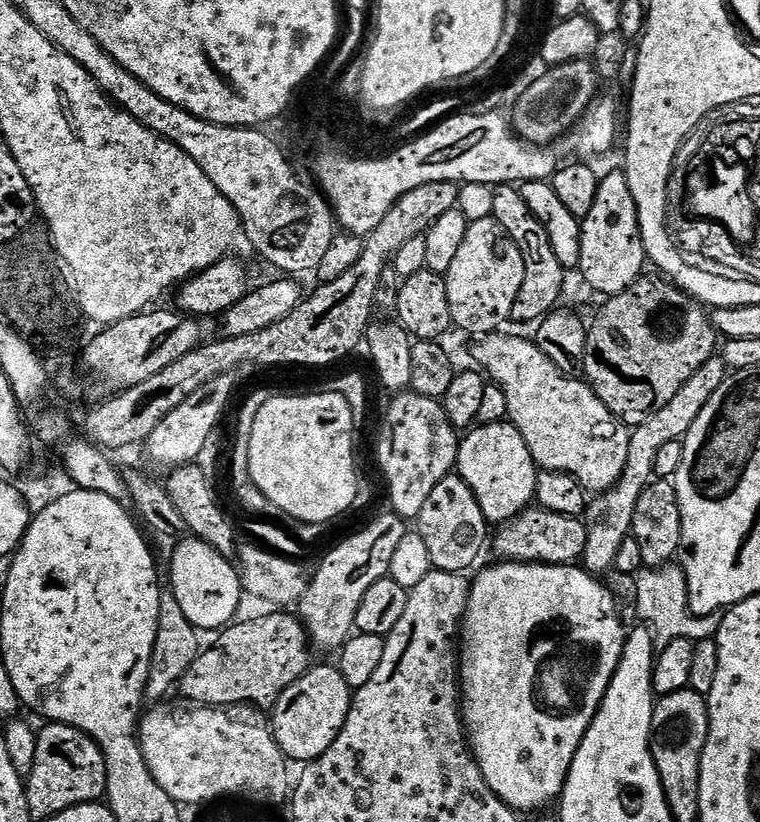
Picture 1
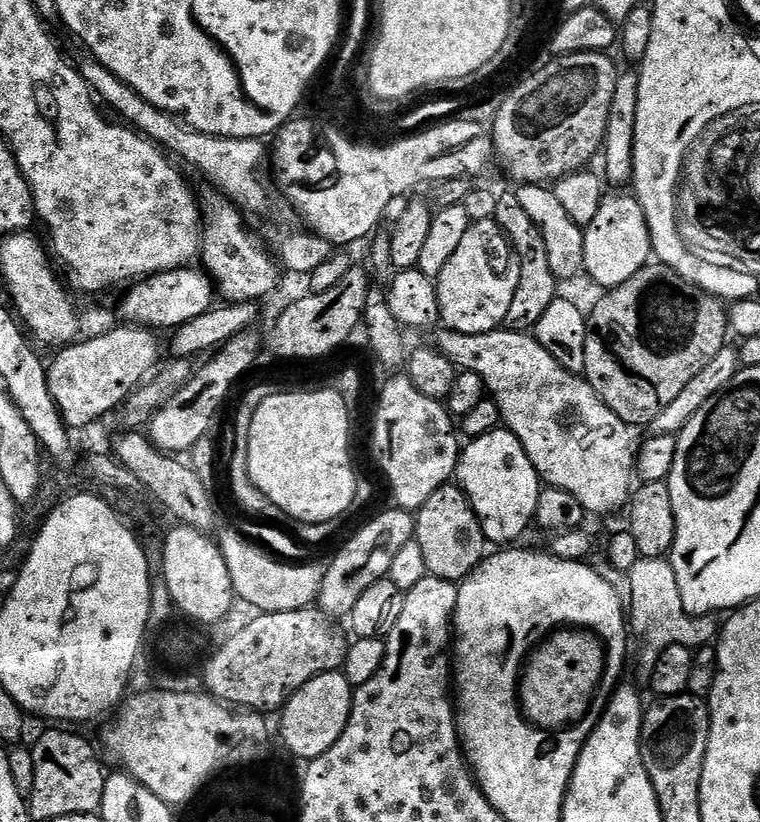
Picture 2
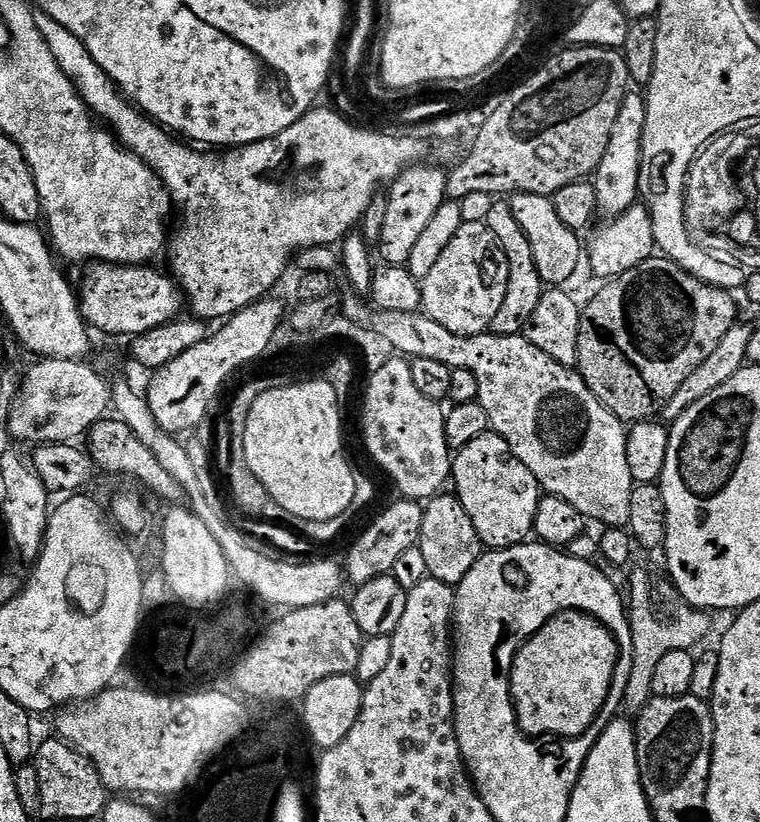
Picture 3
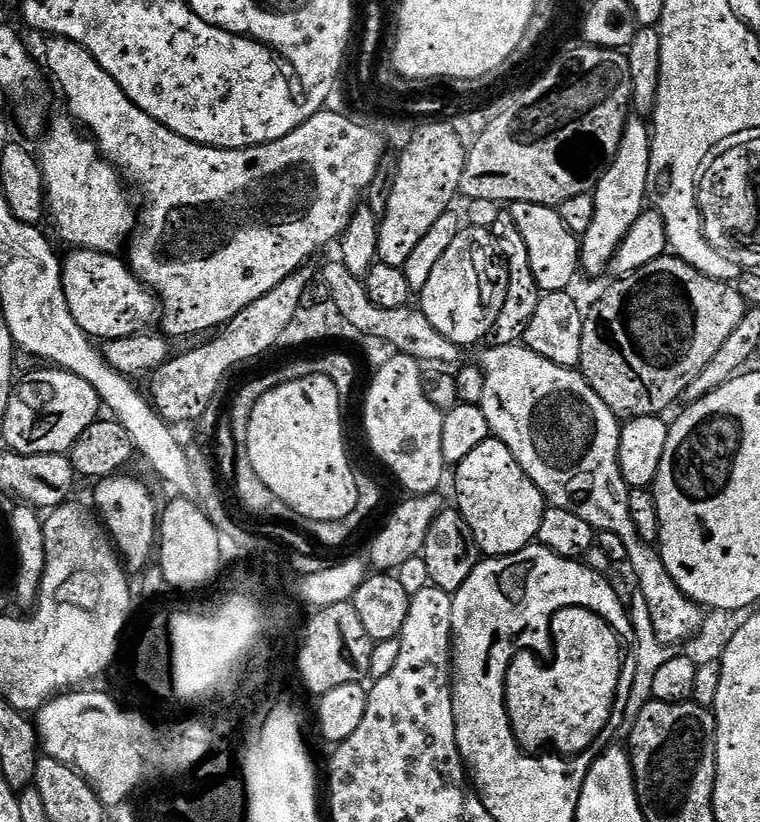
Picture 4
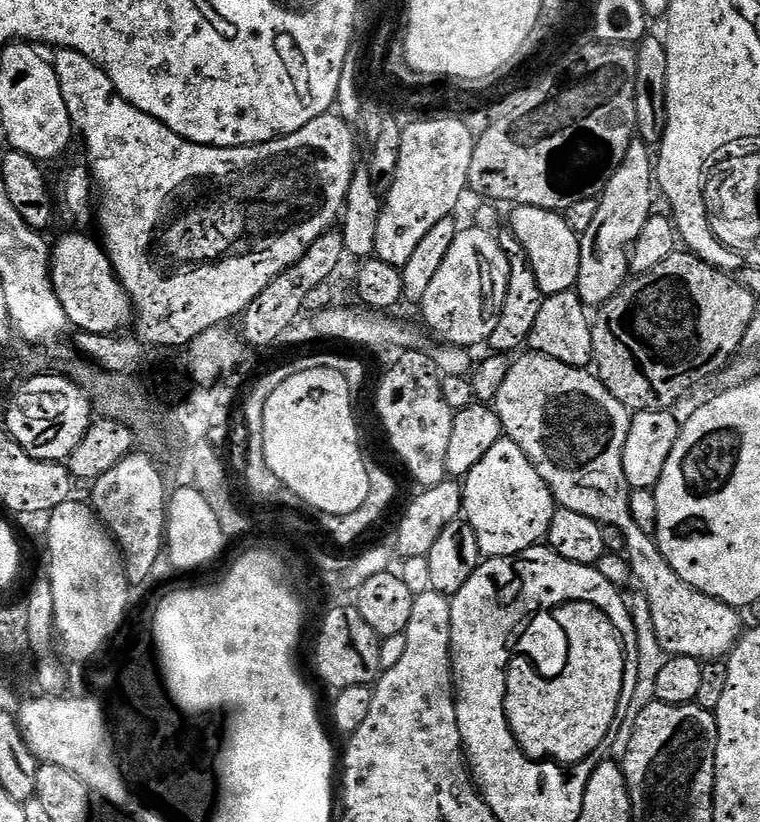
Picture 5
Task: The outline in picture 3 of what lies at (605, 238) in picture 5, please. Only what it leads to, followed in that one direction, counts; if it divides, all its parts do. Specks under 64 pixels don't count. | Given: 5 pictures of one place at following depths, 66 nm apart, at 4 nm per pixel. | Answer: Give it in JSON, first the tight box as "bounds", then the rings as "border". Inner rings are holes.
{"bounds":[594,94,644,218],"border":[[[632,94],[625,95],[623,103],[618,110],[618,116],[614,118],[614,128],[610,130],[610,146],[606,146],[606,154],[602,154],[602,162],[598,166],[596,175],[594,177],[594,183],[596,185],[596,207],[602,213],[605,212],[605,217],[615,218],[621,216],[626,210],[630,210],[638,200],[640,196],[640,167],[642,166],[642,134],[644,133],[644,100],[641,97],[632,96]]]}

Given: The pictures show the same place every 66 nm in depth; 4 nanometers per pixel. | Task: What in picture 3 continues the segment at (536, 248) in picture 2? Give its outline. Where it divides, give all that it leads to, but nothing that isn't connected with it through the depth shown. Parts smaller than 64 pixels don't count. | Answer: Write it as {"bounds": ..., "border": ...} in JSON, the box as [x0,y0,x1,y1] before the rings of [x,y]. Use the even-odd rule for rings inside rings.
{"bounds":[486,203,542,336],"border":[[[493,203],[486,221],[487,227],[494,233],[499,247],[508,259],[508,289],[506,298],[502,302],[502,310],[494,314],[494,322],[491,331],[499,336],[518,336],[527,329],[529,322],[534,318],[534,312],[538,310],[538,304],[542,295],[542,281],[536,263],[532,260],[532,247],[525,238],[524,232],[516,225],[516,221],[510,218],[510,212],[503,203]]]}

